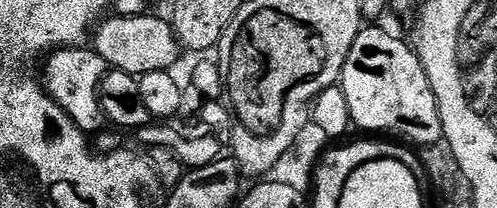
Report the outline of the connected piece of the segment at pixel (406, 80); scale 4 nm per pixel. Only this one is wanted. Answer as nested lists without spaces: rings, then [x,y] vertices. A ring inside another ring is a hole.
[[[378,27],[363,28],[356,35],[356,43],[352,43],[352,51],[348,51],[348,59],[342,68],[340,84],[348,99],[348,111],[351,122],[362,129],[387,129],[390,133],[403,133],[410,141],[418,145],[434,145],[443,140],[440,111],[436,103],[436,95],[432,91],[432,83],[428,83],[428,75],[420,63],[417,53],[409,44],[406,45],[398,37],[385,33]]]

